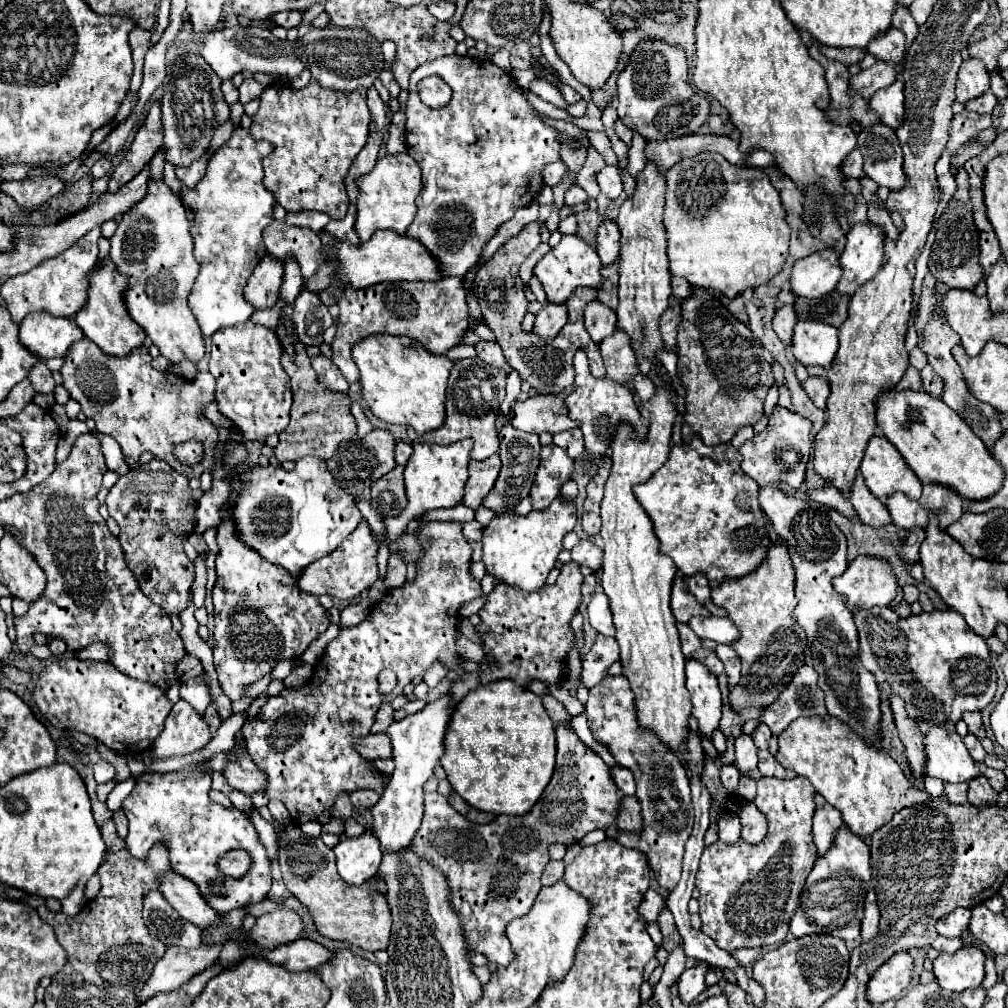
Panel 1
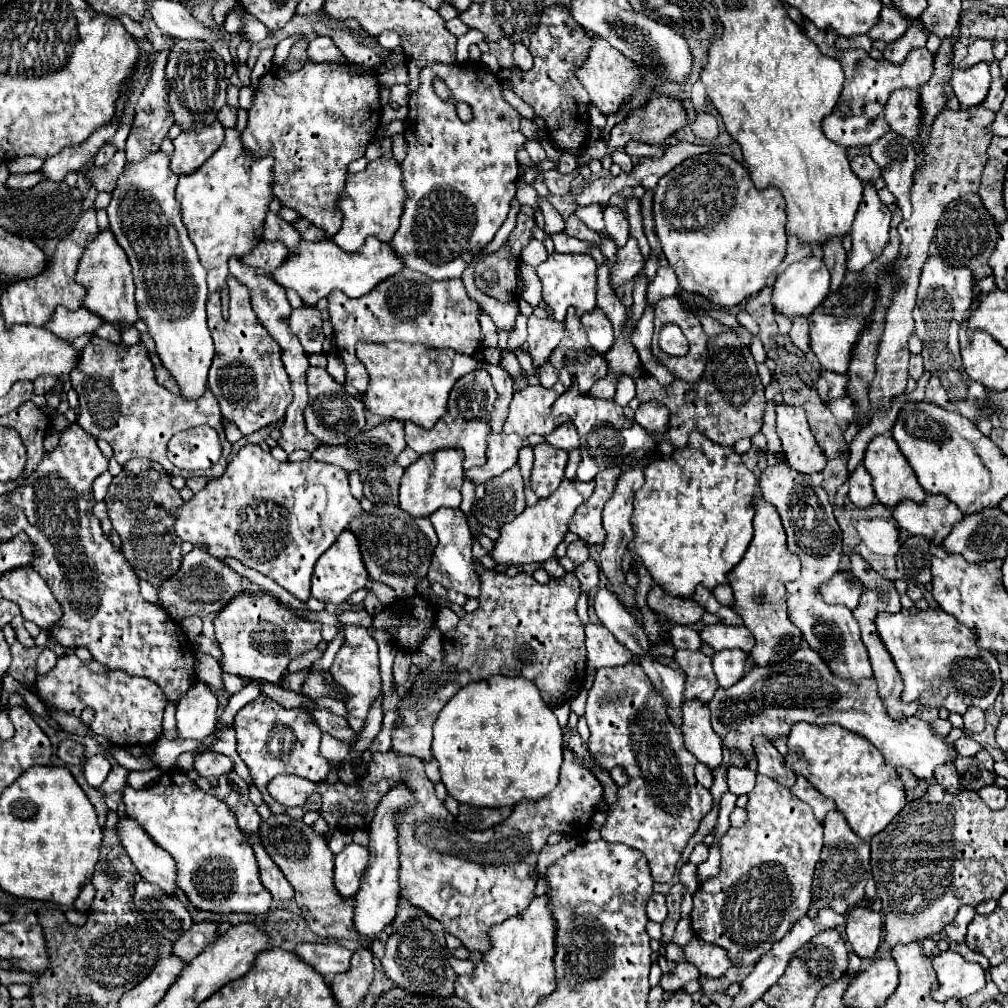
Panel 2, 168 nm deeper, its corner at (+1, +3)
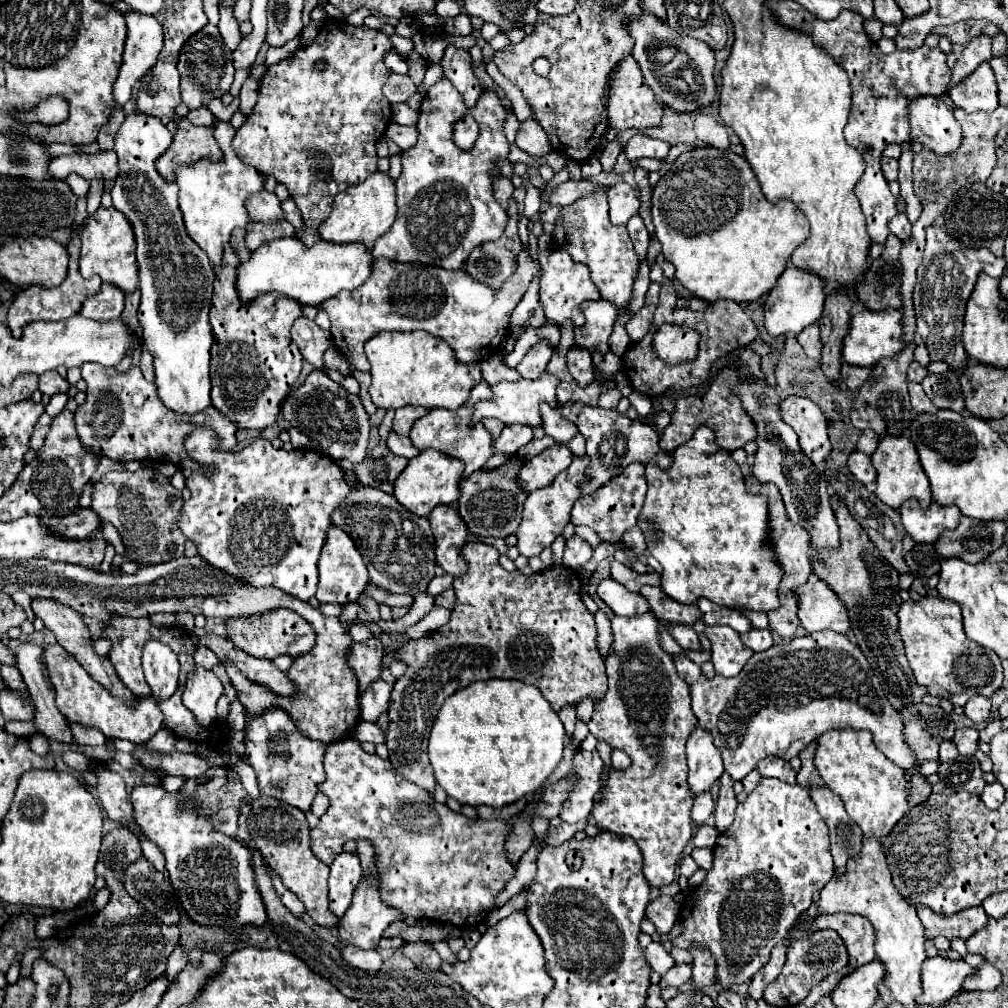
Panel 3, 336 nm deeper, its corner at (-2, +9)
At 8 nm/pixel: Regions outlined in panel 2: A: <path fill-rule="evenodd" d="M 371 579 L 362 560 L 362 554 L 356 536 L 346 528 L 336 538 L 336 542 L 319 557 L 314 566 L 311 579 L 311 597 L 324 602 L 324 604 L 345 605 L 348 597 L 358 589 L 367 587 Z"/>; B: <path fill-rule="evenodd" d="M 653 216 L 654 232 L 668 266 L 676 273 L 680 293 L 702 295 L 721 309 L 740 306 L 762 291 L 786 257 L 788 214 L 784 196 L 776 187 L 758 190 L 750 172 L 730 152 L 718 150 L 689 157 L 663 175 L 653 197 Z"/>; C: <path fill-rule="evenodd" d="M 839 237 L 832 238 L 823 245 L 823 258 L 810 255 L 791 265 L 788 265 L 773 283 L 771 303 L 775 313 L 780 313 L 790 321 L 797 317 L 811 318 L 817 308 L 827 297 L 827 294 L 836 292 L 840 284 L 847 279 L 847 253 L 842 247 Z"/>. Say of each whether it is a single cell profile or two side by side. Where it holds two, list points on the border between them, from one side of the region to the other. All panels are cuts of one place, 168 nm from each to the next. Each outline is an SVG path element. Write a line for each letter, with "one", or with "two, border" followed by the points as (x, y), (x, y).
A: one
B: one
C: two, border (823, 258), (829, 273), (828, 290), (830, 292)

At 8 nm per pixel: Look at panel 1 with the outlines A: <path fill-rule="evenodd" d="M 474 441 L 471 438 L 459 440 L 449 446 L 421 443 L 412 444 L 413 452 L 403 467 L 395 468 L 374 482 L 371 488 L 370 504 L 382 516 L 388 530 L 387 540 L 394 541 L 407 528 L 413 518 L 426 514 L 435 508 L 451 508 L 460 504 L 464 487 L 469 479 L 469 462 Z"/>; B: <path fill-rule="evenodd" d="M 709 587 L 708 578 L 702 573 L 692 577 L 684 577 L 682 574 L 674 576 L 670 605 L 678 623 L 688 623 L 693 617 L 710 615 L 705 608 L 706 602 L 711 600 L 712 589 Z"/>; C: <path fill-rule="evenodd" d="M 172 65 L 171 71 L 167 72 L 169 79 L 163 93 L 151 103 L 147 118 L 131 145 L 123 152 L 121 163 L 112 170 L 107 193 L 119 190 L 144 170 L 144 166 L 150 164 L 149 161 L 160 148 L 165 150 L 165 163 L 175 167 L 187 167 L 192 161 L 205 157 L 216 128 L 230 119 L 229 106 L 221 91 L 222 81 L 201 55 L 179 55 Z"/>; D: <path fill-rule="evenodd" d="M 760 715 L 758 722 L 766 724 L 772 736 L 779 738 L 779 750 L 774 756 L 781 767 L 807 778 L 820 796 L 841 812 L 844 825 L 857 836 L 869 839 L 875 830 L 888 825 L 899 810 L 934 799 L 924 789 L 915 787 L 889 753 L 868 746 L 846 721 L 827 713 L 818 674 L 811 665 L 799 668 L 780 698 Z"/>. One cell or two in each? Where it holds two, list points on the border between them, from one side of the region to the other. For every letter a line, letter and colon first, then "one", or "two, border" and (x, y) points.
A: two, border (404, 467), (403, 483), (406, 505), (397, 515), (386, 517), (384, 515), (382, 517)
B: two, border (684, 577), (683, 579), (688, 590), (704, 605)
C: two, border (158, 99), (161, 113), (162, 147)
D: two, border (826, 713), (819, 716), (796, 717), (778, 736)

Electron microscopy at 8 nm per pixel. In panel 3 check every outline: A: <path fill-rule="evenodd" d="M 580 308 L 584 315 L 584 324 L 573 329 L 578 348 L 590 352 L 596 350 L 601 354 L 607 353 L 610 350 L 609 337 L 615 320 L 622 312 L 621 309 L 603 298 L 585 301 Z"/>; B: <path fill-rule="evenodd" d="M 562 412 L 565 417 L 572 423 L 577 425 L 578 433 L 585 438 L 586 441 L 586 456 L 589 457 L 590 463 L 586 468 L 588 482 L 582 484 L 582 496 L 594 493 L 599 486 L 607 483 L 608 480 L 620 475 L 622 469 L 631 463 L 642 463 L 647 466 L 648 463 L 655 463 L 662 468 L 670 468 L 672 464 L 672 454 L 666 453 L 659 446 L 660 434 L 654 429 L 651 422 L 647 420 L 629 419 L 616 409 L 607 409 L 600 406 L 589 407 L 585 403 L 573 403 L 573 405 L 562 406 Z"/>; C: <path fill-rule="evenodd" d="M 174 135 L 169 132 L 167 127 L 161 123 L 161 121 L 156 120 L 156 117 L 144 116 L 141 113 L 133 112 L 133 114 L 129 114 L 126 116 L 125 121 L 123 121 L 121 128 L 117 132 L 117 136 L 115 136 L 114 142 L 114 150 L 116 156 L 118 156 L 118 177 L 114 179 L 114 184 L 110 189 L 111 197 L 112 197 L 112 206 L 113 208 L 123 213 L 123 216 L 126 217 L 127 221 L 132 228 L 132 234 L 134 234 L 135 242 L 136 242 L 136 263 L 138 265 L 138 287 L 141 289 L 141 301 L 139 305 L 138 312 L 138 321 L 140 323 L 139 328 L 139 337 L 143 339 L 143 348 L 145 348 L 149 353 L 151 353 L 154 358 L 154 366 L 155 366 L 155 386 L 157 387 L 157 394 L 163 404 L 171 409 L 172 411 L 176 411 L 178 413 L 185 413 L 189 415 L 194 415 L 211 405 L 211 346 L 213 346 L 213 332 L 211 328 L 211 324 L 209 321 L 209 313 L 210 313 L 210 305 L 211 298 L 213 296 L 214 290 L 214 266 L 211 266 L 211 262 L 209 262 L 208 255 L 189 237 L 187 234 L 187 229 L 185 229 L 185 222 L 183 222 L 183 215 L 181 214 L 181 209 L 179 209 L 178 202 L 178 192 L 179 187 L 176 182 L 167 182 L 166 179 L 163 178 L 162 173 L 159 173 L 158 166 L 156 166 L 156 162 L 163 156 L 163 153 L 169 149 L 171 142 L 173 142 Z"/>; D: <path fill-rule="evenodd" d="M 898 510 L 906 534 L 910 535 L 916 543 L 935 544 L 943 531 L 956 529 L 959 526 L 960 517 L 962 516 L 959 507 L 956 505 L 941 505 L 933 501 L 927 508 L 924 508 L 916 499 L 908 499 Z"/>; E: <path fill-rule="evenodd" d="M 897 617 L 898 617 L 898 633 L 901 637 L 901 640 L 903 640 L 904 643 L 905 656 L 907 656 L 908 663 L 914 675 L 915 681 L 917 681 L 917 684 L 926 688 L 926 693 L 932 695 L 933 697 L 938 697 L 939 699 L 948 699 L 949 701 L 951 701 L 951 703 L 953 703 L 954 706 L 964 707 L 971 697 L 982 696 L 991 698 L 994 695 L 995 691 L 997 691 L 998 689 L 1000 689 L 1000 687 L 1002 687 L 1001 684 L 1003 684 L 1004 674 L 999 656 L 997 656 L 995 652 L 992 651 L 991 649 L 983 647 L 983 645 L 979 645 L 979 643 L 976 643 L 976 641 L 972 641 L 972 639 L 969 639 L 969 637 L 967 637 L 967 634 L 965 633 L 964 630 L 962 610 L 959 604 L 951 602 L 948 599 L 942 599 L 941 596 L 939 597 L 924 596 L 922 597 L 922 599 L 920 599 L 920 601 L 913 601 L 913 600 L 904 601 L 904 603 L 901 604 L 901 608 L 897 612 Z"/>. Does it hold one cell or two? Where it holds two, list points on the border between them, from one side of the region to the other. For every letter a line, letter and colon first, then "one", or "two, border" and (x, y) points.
A: one
B: one
C: one
D: one
E: one

